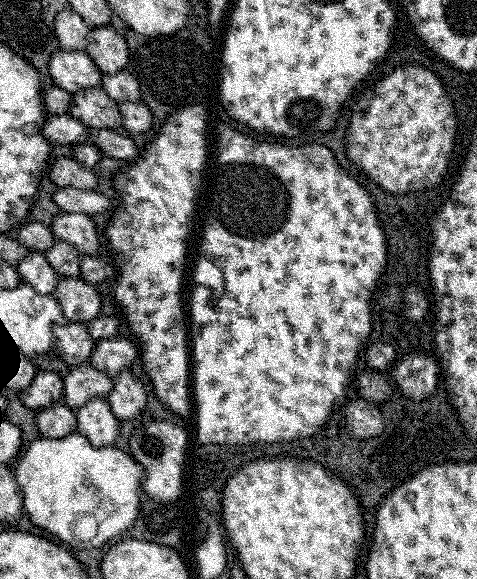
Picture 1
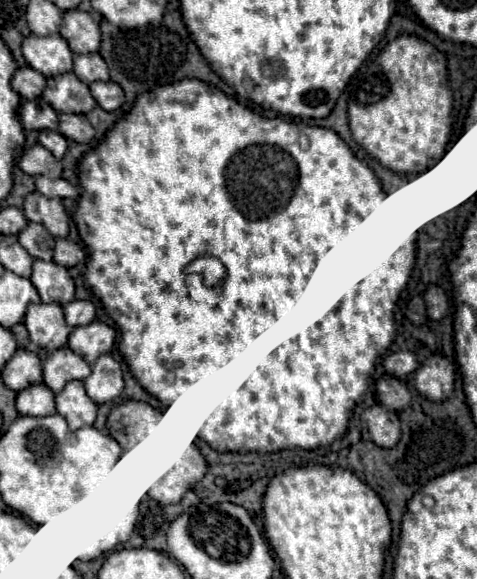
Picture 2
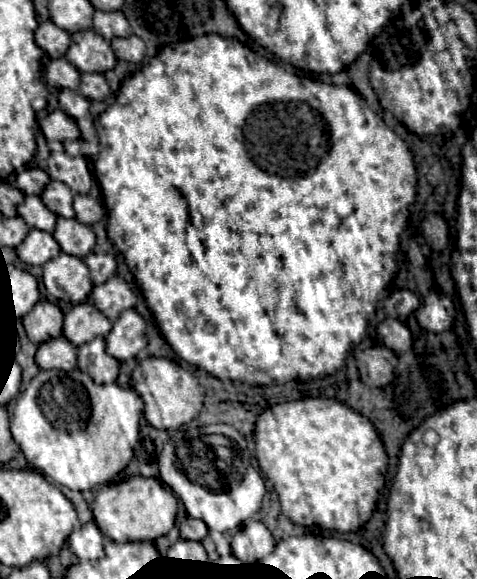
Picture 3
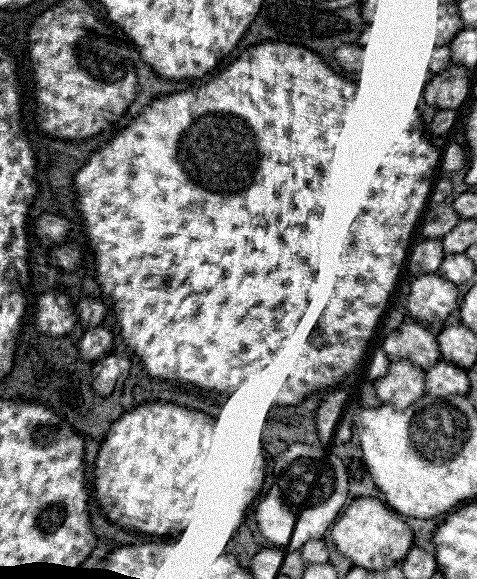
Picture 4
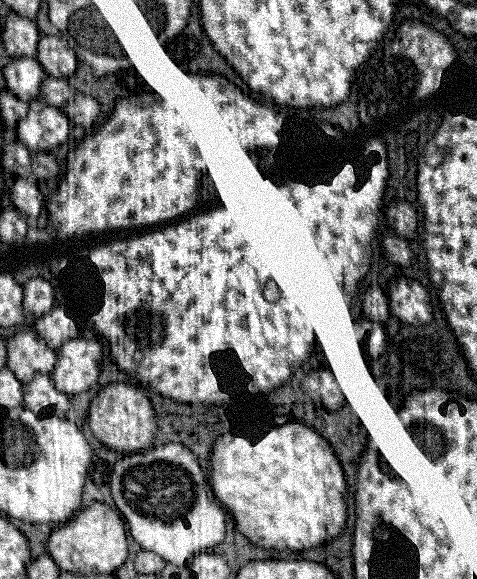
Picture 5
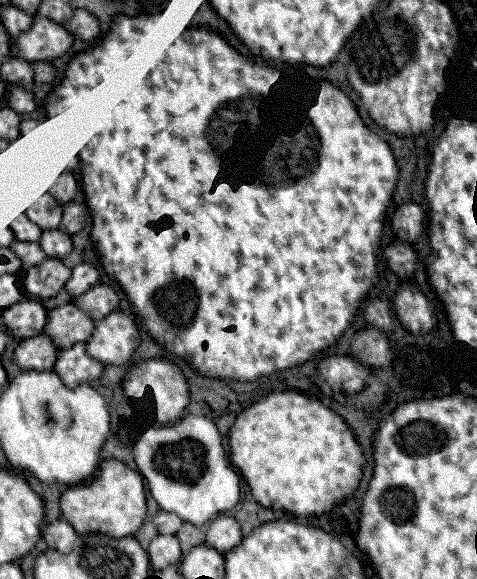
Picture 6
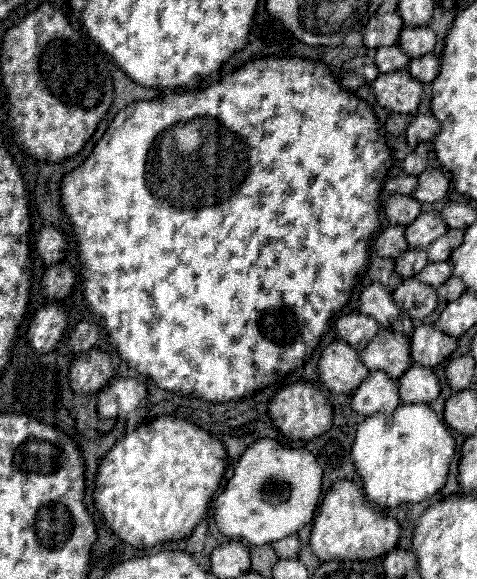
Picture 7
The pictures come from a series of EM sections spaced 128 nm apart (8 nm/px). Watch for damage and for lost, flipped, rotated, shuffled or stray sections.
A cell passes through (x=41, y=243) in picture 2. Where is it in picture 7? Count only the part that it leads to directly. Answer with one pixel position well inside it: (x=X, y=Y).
(x=428, y=227)

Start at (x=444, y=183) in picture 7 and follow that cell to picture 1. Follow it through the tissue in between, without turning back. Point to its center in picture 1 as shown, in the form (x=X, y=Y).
(x=67, y=172)

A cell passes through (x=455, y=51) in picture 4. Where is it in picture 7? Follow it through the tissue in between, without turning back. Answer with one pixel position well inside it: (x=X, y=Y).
(x=416, y=42)

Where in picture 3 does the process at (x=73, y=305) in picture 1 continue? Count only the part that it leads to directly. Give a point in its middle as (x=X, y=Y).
(x=75, y=238)

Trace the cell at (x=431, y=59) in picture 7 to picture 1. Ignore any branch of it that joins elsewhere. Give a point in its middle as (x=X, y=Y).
(x=57, y=101)

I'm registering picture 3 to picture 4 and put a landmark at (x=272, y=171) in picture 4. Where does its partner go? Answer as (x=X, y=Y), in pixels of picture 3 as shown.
(x=228, y=152)

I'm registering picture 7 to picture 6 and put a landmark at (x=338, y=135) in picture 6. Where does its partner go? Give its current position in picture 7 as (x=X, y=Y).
(x=126, y=162)

